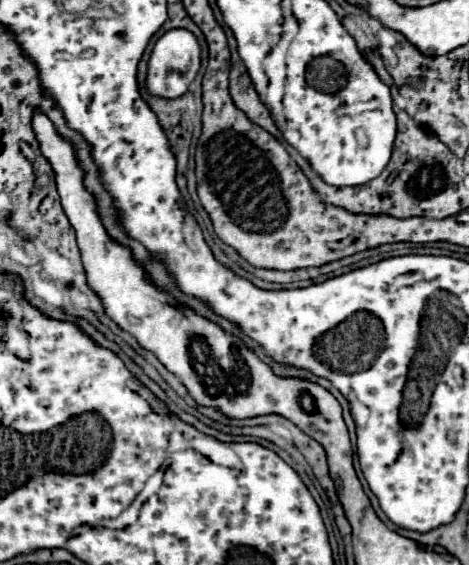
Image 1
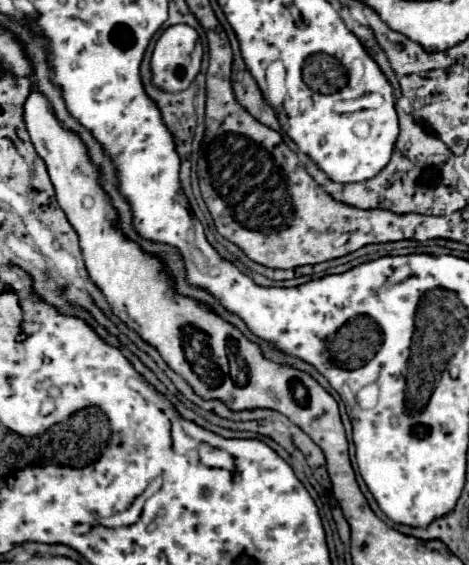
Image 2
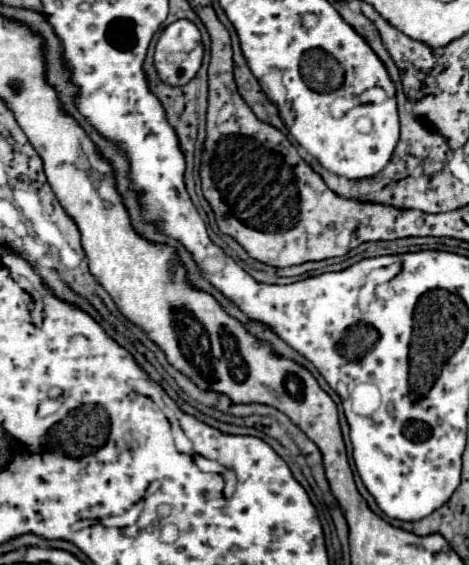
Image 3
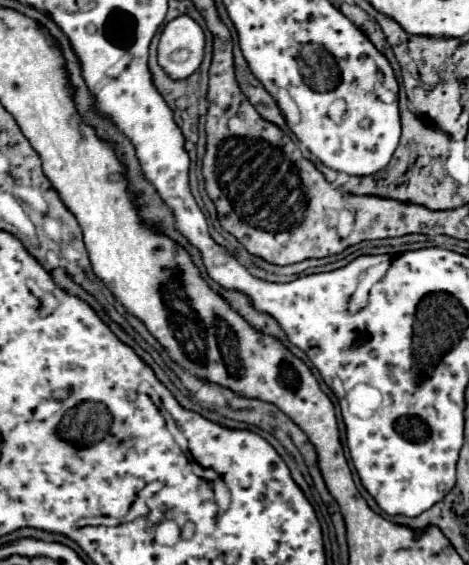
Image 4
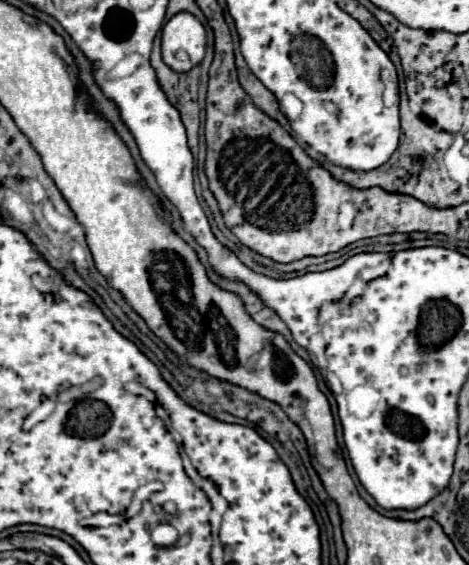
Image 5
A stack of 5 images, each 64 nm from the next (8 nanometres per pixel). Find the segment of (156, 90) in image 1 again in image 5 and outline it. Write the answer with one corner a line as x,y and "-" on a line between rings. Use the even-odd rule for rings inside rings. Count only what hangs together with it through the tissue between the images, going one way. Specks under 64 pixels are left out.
178,12
162,28
162,60
178,74
190,72
204,58
206,30
188,12

